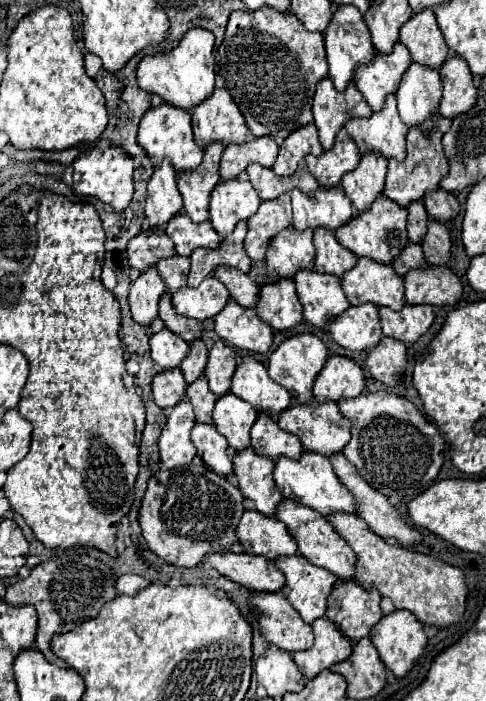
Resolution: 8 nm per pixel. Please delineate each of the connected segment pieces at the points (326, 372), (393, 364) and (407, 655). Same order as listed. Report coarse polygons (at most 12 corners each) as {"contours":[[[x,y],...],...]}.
{"contours":[[[328,356],[316,376],[316,400],[356,398],[362,368],[346,356]],[[384,336],[368,350],[376,380],[396,386],[406,368],[406,344]],[[408,610],[384,614],[370,640],[402,678],[426,648]]]}

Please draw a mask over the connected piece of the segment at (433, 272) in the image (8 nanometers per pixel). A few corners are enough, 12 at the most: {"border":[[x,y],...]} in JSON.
{"border":[[448,266],[404,276],[408,304],[456,304],[462,282]]}

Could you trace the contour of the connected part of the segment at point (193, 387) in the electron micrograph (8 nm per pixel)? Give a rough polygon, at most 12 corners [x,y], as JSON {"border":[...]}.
{"border":[[204,376],[188,384],[196,420],[212,422],[216,396]]}

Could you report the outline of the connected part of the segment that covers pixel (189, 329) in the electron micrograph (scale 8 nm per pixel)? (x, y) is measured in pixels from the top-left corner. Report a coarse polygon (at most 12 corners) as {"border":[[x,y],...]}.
{"border":[[170,292],[160,298],[160,316],[174,334],[192,342],[200,322],[176,314]]}

